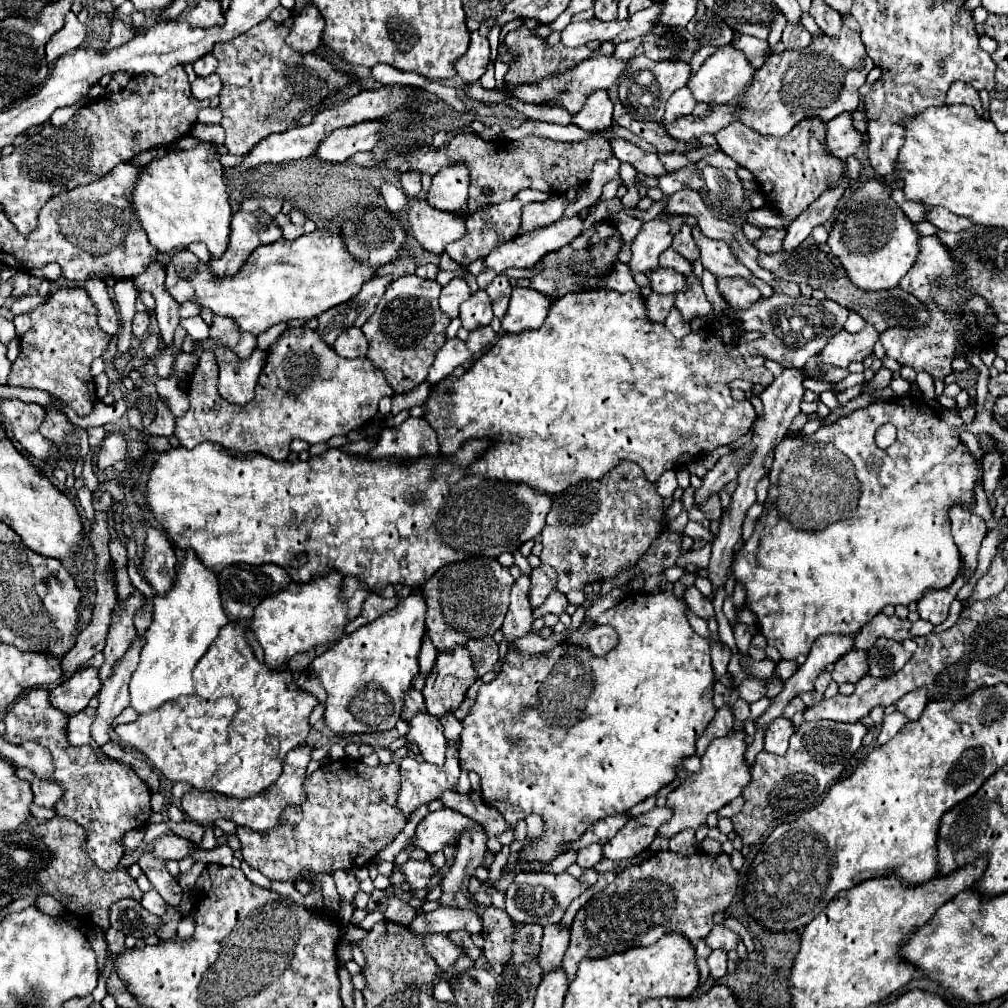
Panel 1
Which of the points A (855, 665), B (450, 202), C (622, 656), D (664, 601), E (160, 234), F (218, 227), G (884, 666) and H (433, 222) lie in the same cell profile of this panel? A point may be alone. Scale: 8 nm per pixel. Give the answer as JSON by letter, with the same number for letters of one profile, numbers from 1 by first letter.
{"A":1,"B":2,"C":3,"D":3,"E":4,"F":4,"G":5,"H":6}

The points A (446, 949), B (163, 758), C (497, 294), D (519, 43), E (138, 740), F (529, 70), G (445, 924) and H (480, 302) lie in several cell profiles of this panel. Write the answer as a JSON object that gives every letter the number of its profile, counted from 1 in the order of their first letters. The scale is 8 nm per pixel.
{"A":1,"B":2,"C":3,"D":4,"E":2,"F":4,"G":5,"H":6}

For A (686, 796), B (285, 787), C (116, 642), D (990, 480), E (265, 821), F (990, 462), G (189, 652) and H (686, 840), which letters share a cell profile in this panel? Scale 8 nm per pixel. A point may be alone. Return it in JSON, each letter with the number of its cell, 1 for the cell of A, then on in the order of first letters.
{"A":1,"B":2,"C":3,"D":4,"E":2,"F":4,"G":5,"H":6}

